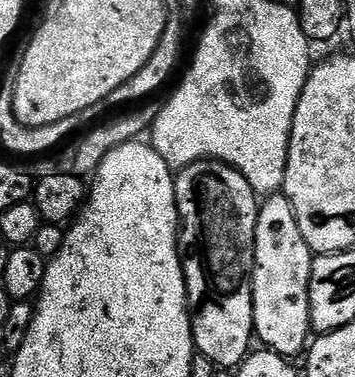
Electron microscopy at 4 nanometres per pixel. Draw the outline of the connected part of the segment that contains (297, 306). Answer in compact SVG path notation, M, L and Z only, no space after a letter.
M282 193L270 195L259 207L255 233L255 274L251 278L255 332L266 349L288 360L308 349L313 334L309 308L312 261L311 249L305 244L305 236L301 236L290 200Z

